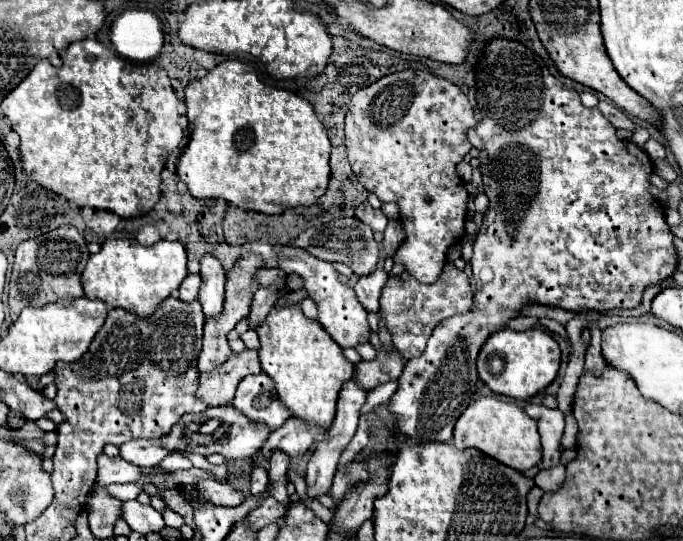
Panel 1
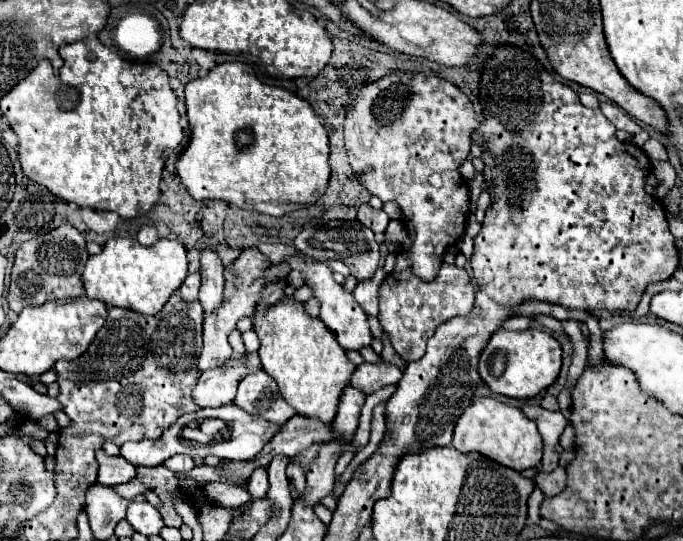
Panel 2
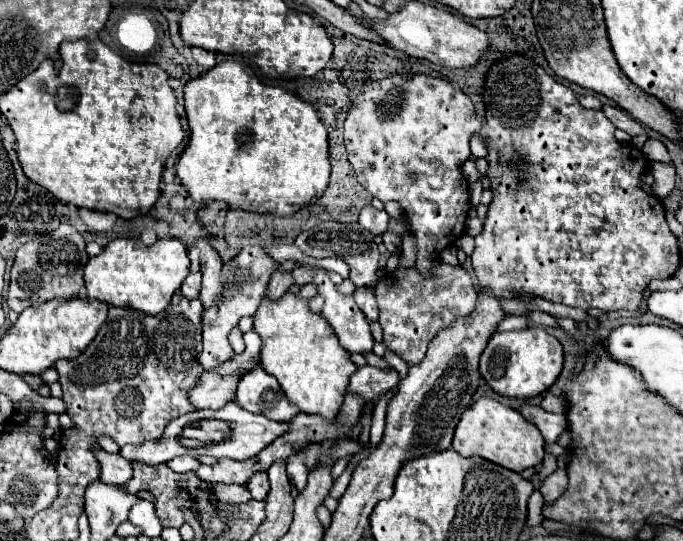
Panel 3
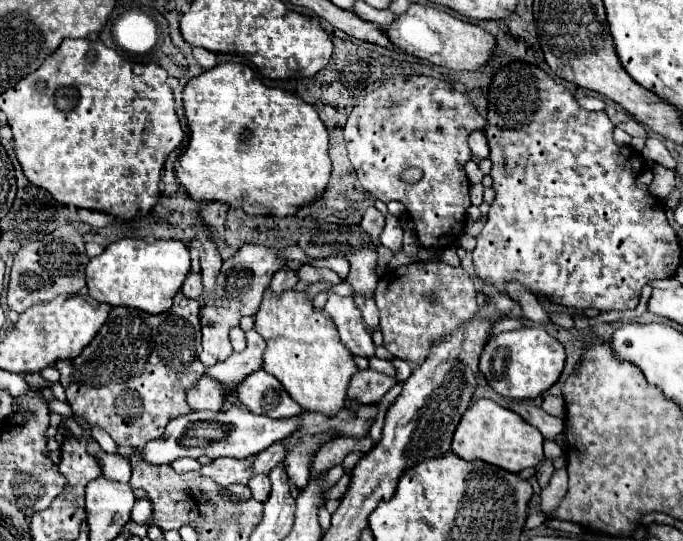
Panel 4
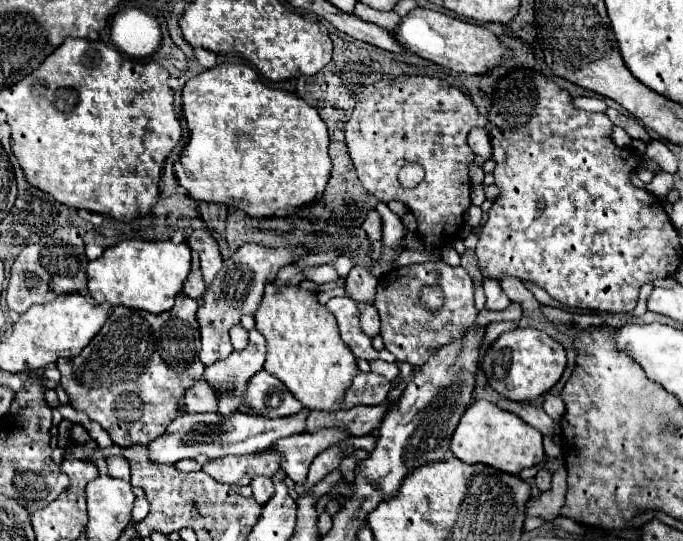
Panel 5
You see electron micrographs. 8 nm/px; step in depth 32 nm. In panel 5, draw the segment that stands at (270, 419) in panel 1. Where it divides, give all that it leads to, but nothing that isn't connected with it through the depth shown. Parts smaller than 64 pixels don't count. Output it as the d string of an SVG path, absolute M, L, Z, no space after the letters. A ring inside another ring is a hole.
M264 370L256 372L248 380L244 390L244 400L252 410L268 418L292 416L298 414L302 408L296 402L296 398L288 390L284 390L284 384L280 384L280 380L276 380L276 376Z

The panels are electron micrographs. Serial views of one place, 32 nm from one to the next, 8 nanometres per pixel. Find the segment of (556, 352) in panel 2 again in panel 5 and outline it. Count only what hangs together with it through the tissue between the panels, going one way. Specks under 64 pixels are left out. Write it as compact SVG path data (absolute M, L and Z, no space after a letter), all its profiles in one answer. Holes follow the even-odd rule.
M516 328L512 332L500 334L488 348L482 358L482 372L488 378L488 384L508 400L536 400L548 392L562 376L566 368L566 352L562 344L550 338L544 330L536 328Z

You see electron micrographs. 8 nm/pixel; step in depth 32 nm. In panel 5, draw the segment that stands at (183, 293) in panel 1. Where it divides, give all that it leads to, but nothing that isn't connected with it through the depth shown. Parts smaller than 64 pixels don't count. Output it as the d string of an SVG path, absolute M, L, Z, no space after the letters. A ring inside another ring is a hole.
M190 272L190 276L186 278L186 282L184 282L184 288L182 288L182 292L186 294L186 296L190 296L190 298L196 298L196 300L200 300L202 298L202 294L204 294L204 280L202 280L202 274L200 272Z

